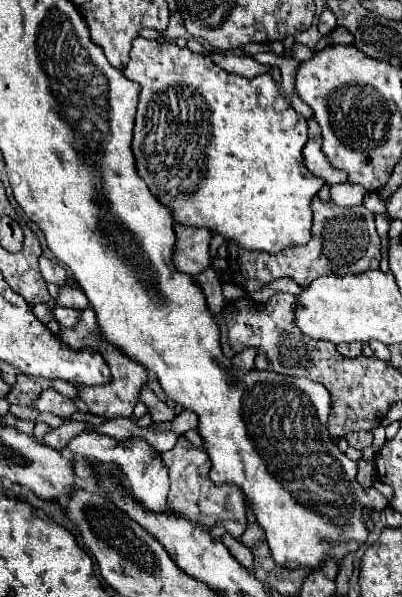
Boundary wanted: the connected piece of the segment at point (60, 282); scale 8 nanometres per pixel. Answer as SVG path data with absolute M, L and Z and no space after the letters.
M40 258L40 272L46 282L56 284L56 286L66 286L66 270L60 264L54 264L48 258Z

